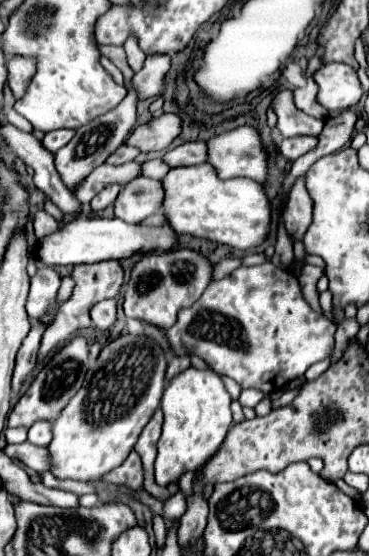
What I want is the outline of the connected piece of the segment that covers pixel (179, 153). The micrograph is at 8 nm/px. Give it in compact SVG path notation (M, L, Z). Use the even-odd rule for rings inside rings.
M201 140L195 142L185 142L161 156L161 160L175 168L175 166L193 166L193 164L203 164L207 160L207 146Z

